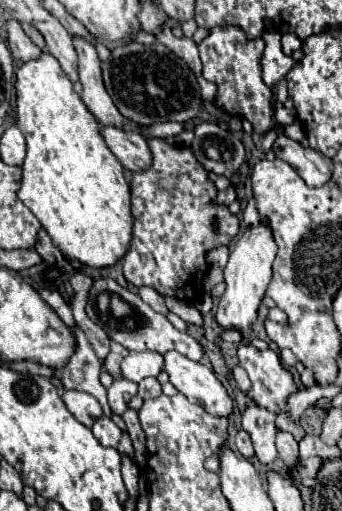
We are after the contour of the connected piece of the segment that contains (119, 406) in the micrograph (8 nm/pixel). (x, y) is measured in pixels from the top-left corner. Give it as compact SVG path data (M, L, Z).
M115 380L109 388L109 406L115 416L123 416L129 406L129 400L137 394L137 384L131 380Z

